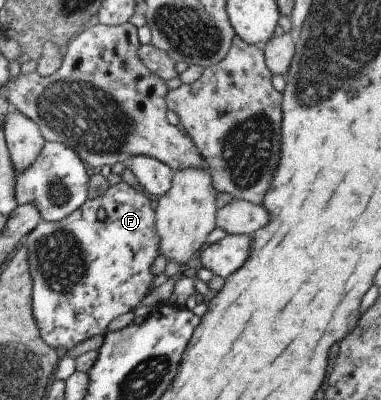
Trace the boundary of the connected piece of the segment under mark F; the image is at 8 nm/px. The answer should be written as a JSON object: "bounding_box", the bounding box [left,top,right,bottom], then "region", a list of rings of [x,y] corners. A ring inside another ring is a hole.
{"bounding_box":[24,180,159,349],"region":[[[120,180],[116,185],[108,186],[106,192],[102,196],[95,199],[84,200],[78,209],[75,209],[68,217],[57,222],[47,222],[41,220],[38,225],[26,237],[24,247],[27,249],[27,264],[30,266],[31,281],[34,287],[31,289],[31,310],[34,314],[35,324],[39,328],[41,340],[49,345],[52,349],[62,347],[62,349],[72,349],[74,345],[90,339],[93,335],[104,335],[106,325],[111,319],[126,311],[134,309],[135,305],[142,299],[143,296],[149,293],[152,285],[153,274],[150,272],[150,267],[154,263],[154,258],[157,256],[157,249],[159,246],[159,237],[155,230],[155,211],[150,209],[150,200],[135,191],[130,185]],[[104,209],[106,213],[104,221],[99,221],[96,218],[96,211]]]}

